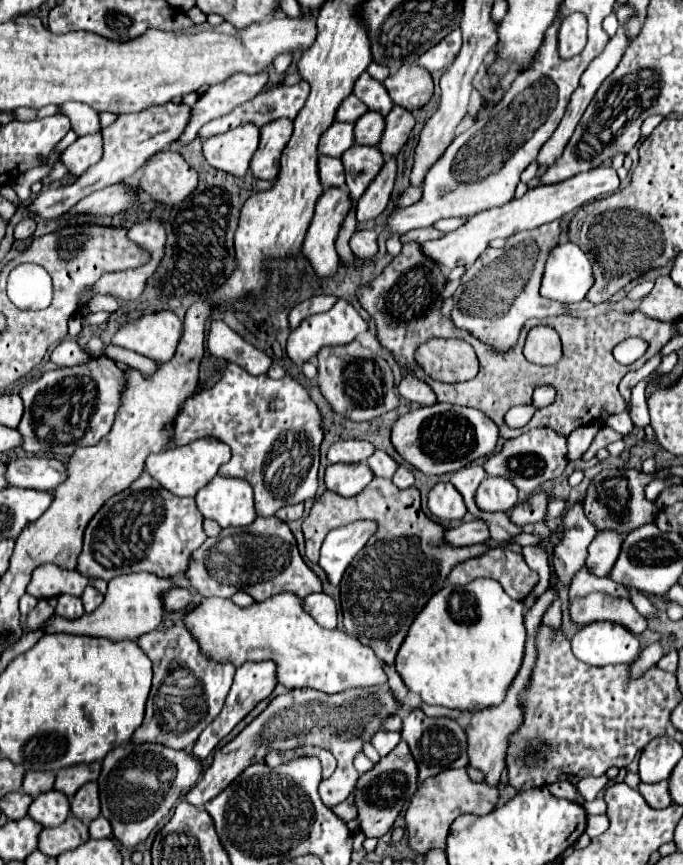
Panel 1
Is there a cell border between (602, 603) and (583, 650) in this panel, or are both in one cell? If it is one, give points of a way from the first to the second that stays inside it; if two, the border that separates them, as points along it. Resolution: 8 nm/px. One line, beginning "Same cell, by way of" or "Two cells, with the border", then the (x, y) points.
Two cells, with the border (581, 626), (591, 624), (595, 621), (612, 621), (618, 624), (622, 624), (622, 626), (625, 626), (628, 630), (631, 630), (635, 635), (638, 636)

